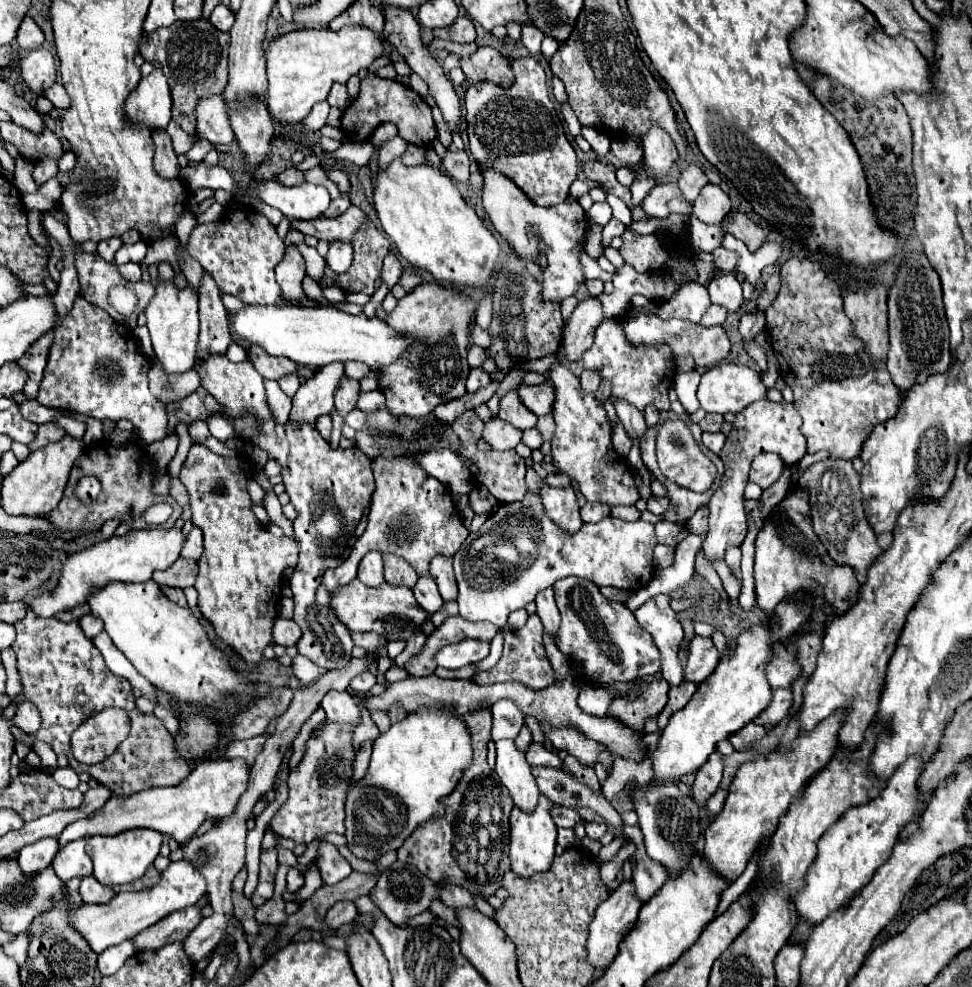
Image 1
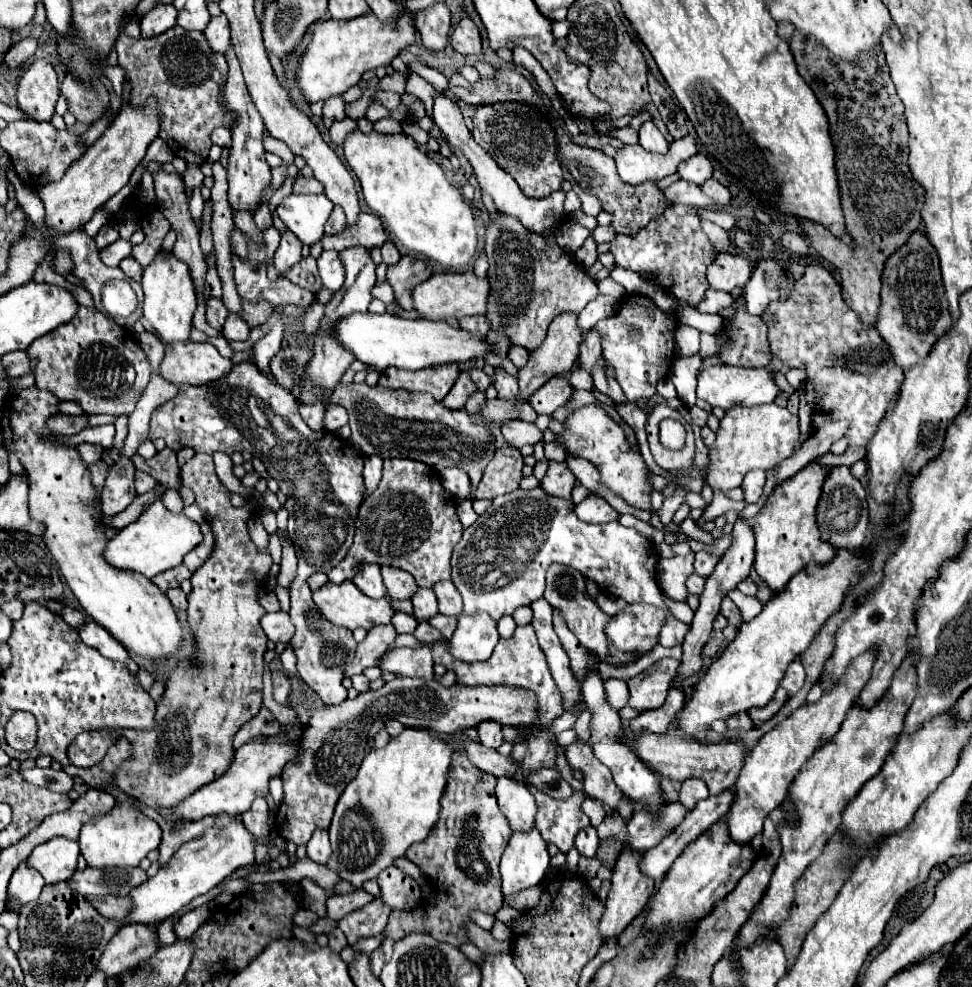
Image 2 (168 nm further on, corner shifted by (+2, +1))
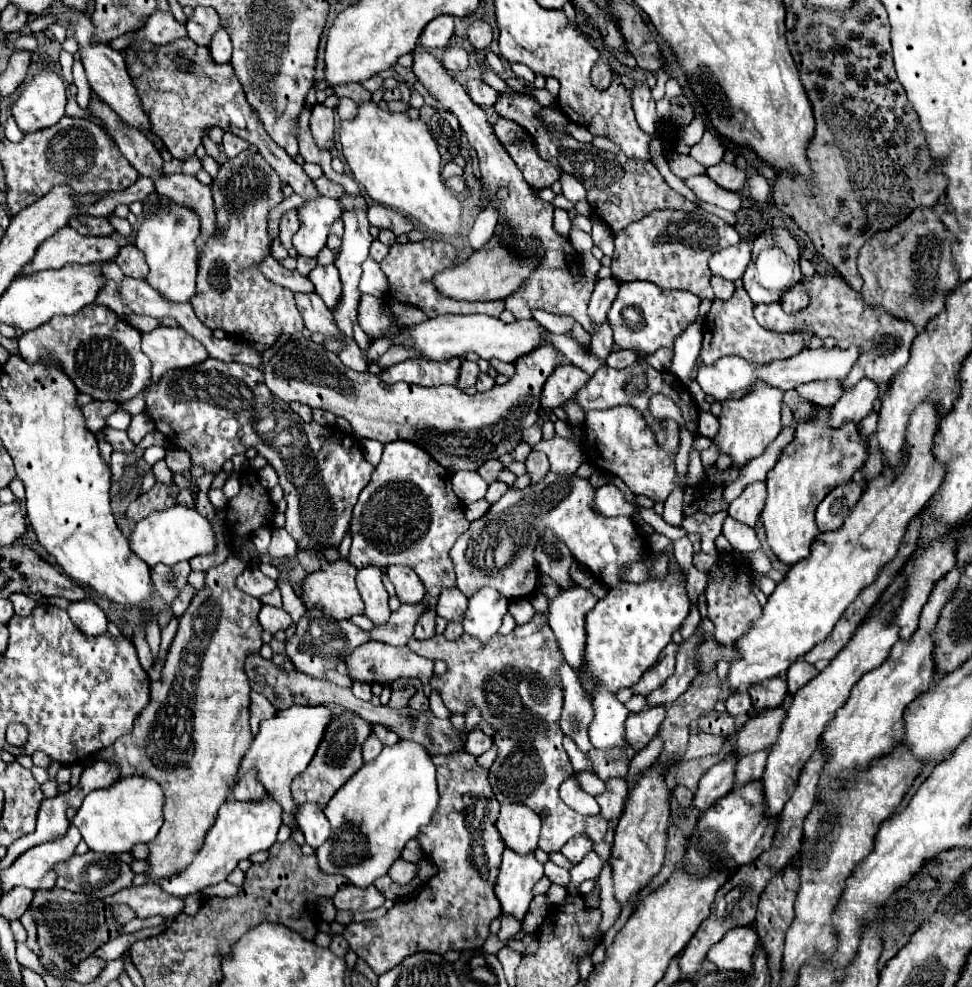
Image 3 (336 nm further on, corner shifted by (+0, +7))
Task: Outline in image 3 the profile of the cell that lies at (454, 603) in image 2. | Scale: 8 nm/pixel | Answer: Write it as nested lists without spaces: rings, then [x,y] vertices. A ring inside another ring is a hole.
[[[446,588],[442,590],[436,606],[436,614],[442,616],[448,622],[462,622],[462,616],[466,612],[468,598],[458,592],[458,588]]]

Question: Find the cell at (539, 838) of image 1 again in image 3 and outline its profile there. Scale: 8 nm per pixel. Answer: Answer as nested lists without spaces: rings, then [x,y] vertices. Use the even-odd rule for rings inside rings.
[[[506,848],[494,886],[494,894],[500,900],[502,914],[514,916],[518,922],[522,922],[534,898],[532,888],[542,876],[544,868],[534,858],[534,854],[522,856]]]

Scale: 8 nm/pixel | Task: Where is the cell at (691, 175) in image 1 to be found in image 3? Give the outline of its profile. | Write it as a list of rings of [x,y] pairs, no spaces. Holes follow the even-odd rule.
[[[705,130],[700,142],[692,146],[690,156],[708,168],[708,166],[714,166],[714,164],[718,164],[718,162],[722,160],[724,150],[726,150],[726,148],[724,148],[724,144],[720,142],[720,138],[712,134],[710,130]]]

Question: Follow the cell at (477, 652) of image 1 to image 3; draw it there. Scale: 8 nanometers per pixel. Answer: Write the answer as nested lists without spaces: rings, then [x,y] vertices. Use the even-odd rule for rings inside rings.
[[[480,588],[468,600],[468,610],[462,622],[464,632],[486,642],[498,632],[506,612],[508,600],[500,592],[494,592],[494,588]]]

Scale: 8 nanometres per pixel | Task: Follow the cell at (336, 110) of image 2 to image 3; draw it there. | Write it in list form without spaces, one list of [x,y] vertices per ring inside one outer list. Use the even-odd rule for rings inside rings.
[[[316,104],[312,108],[310,132],[312,132],[312,138],[320,150],[330,148],[330,142],[334,140],[334,112],[332,112],[332,108],[326,108],[322,104]]]

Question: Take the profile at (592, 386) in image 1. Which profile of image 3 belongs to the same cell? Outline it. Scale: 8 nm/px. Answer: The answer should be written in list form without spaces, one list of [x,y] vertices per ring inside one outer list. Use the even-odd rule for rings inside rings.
[[[604,278],[604,280],[596,282],[594,292],[592,292],[592,300],[590,300],[590,306],[588,306],[588,314],[596,322],[594,332],[606,320],[606,314],[608,314],[608,310],[612,306],[612,300],[618,294],[618,286],[620,284],[614,278]]]

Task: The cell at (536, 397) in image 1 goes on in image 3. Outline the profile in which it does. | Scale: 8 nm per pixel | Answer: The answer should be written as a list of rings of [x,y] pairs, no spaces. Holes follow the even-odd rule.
[[[556,366],[556,370],[550,374],[550,378],[544,384],[544,392],[542,392],[542,406],[544,408],[556,408],[566,404],[568,400],[572,400],[576,396],[576,392],[590,380],[590,376],[572,366]]]

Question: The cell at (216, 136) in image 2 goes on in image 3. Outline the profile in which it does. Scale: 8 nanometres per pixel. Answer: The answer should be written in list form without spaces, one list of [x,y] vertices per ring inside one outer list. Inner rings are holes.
[[[226,132],[226,134],[224,134],[222,150],[224,150],[226,158],[234,158],[234,156],[238,156],[238,154],[240,154],[242,150],[246,150],[246,148],[248,148],[248,142],[240,140],[238,136],[234,136],[234,134],[230,134],[230,132]]]

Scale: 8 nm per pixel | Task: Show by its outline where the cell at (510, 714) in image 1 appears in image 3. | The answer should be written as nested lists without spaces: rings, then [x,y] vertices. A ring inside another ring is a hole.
[[[472,730],[470,734],[468,734],[468,738],[466,738],[466,752],[468,754],[472,754],[472,756],[480,756],[480,754],[484,754],[486,750],[490,750],[490,746],[492,746],[492,738],[490,736],[486,736],[482,730]]]

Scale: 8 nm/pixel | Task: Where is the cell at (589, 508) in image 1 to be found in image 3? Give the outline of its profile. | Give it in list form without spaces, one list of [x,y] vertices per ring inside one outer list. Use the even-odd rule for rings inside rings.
[[[606,484],[596,490],[596,506],[606,516],[632,516],[634,514],[634,506],[626,502],[624,494],[614,484]]]

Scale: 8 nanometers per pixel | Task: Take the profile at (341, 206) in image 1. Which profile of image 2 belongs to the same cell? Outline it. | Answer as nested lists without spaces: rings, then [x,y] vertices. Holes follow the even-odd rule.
[[[334,206],[332,214],[330,214],[328,222],[326,222],[326,232],[328,234],[336,234],[336,232],[340,232],[344,228],[344,224],[346,224],[344,210],[340,210],[340,206]]]

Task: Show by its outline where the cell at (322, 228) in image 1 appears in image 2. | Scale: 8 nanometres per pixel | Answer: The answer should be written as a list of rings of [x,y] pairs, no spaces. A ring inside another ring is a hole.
[[[360,212],[358,220],[354,224],[346,224],[340,234],[324,234],[322,246],[324,250],[344,250],[352,246],[364,246],[364,248],[378,246],[380,248],[386,238],[388,236],[378,216]]]

